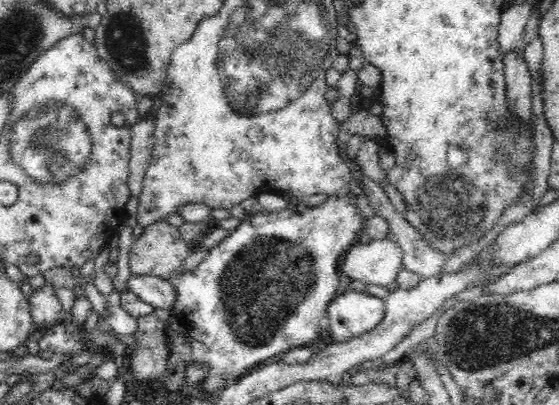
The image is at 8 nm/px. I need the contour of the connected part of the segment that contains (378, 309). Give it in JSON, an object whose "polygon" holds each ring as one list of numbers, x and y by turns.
{"polygon":[[344,286,331,302,328,303,326,314,324,314,324,325,329,327,332,335,330,343,348,342,352,338,362,336,376,328,385,315,385,302,382,298,376,298,364,291,350,290]]}

